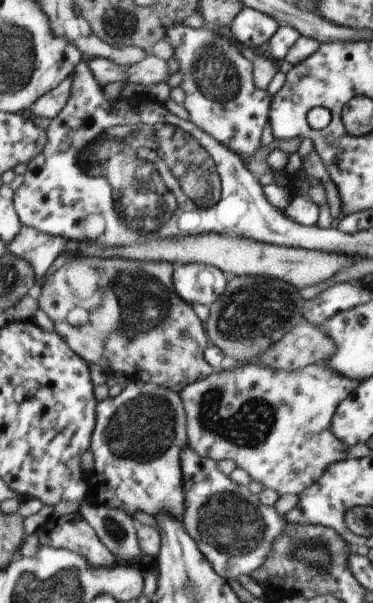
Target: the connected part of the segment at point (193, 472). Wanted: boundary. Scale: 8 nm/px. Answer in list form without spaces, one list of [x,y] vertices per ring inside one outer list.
[[[189,444],[182,447],[179,461],[184,495],[184,512],[181,522],[186,534],[189,534],[189,537],[197,544],[199,551],[219,577],[225,580],[229,578],[237,580],[239,576],[250,576],[270,556],[275,538],[288,530],[289,520],[286,515],[279,514],[273,505],[262,504],[258,494],[251,494],[248,486],[235,484],[229,476],[225,476],[217,468],[217,461],[199,457]]]

